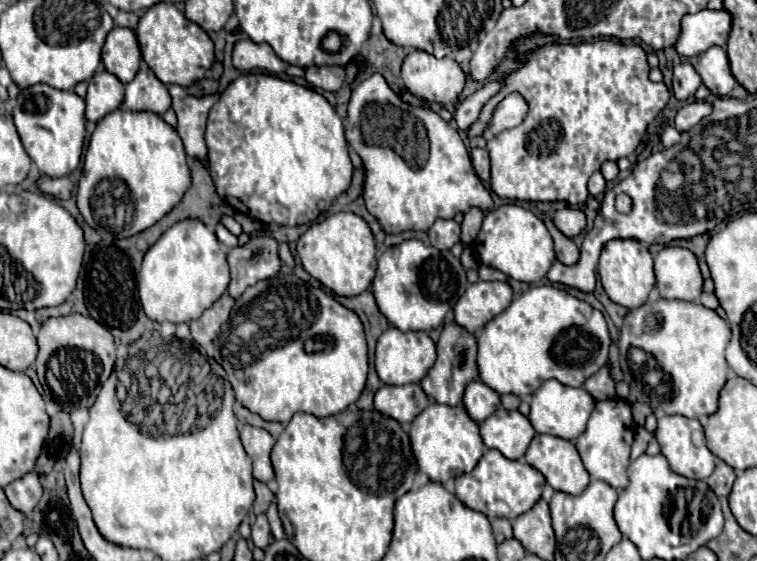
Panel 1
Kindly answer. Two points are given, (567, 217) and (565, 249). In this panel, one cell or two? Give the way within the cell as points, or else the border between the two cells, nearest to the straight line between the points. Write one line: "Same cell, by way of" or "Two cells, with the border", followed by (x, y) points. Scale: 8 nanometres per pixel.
Two cells, with the border (551, 219), (554, 226), (564, 236), (576, 240)

